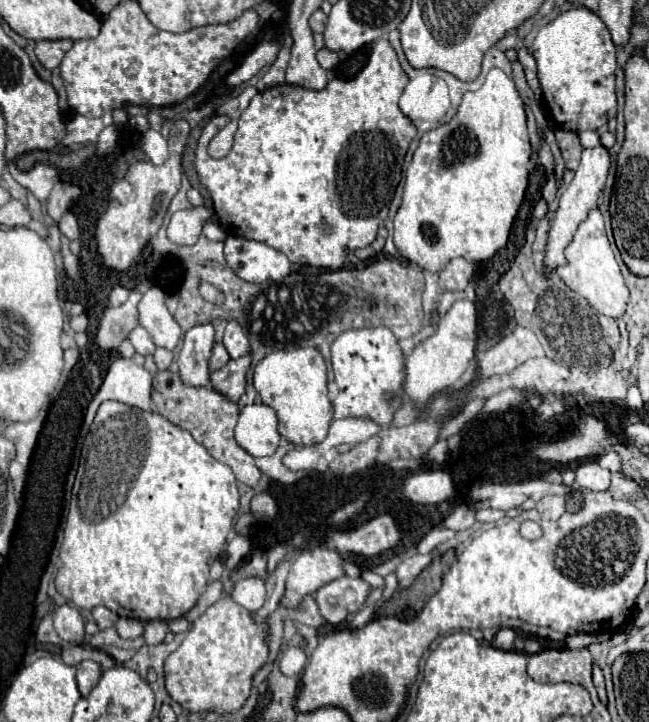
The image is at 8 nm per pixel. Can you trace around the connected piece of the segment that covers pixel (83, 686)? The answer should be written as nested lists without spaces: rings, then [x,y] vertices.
[[[84,660],[84,662],[80,662],[80,664],[76,666],[76,670],[78,670],[76,678],[78,678],[80,694],[86,696],[86,694],[96,686],[96,680],[100,678],[100,672],[102,672],[102,670],[100,670],[100,664],[94,662],[94,660]]]

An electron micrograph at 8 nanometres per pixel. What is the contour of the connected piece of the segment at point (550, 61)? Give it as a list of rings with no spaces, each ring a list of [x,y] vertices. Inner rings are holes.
[[[570,8],[556,16],[552,22],[540,28],[534,44],[532,54],[538,64],[538,80],[542,86],[544,102],[562,130],[568,132],[584,132],[584,130],[598,130],[610,118],[616,116],[616,90],[614,90],[614,72],[616,72],[616,50],[610,38],[606,24],[588,8]]]

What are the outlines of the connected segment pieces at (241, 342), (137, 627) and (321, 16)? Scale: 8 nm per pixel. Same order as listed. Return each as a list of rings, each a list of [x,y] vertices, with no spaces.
[[[230,320],[224,332],[224,348],[228,350],[230,358],[240,358],[242,354],[250,352],[250,344],[248,338],[244,334],[244,330],[240,328],[238,320]]]
[[[120,618],[116,624],[116,630],[120,638],[136,638],[144,634],[144,622],[134,620],[134,618]]]
[[[316,10],[316,12],[312,14],[312,18],[310,18],[310,28],[312,28],[314,32],[324,32],[326,22],[328,22],[328,16],[326,16],[322,10]]]

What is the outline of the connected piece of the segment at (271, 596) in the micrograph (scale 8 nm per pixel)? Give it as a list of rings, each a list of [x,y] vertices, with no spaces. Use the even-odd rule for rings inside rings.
[[[282,562],[282,564],[274,570],[274,574],[270,574],[270,578],[266,580],[266,590],[268,590],[268,594],[266,594],[266,604],[254,614],[254,616],[256,616],[256,622],[264,620],[266,616],[270,616],[270,614],[278,608],[278,602],[280,602],[280,598],[282,598],[282,594],[284,594],[284,576],[286,576],[288,568],[290,568],[290,562]]]

